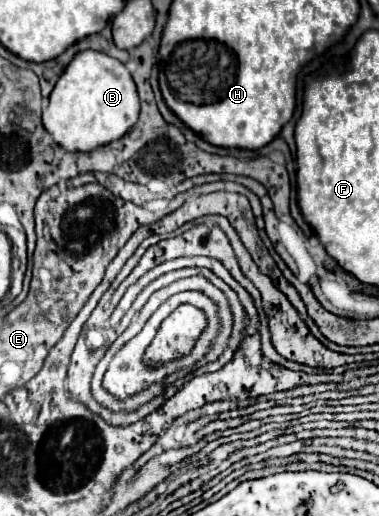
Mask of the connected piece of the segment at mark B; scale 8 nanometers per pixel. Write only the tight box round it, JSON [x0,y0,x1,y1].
[42,50,140,150]

